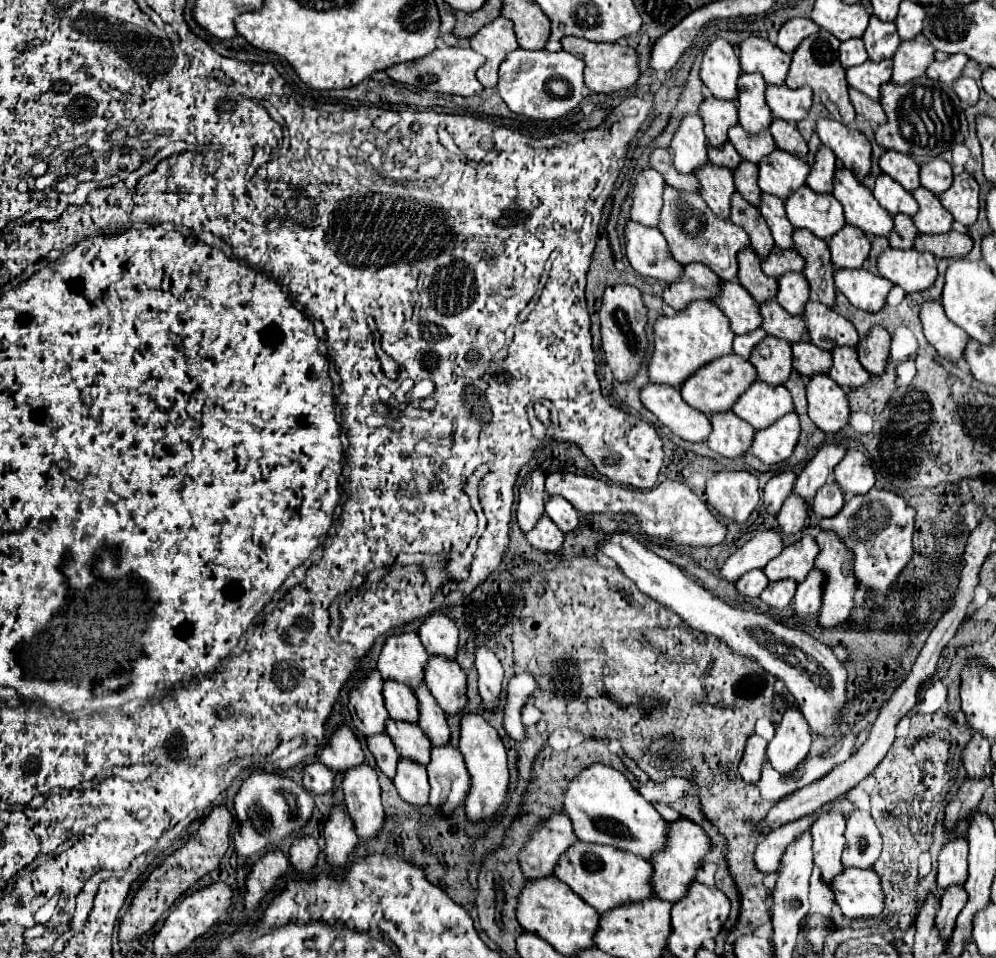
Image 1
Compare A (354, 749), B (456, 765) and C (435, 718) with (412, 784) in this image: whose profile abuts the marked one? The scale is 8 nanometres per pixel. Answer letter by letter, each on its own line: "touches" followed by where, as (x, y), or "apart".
A: apart
B: touches (429, 784)
C: apart

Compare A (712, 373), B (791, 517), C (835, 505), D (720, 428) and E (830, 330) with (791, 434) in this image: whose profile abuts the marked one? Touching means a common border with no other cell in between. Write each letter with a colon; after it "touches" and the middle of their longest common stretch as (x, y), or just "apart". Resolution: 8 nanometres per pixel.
A: apart
B: apart
C: apart
D: touches (752, 441)
E: apart

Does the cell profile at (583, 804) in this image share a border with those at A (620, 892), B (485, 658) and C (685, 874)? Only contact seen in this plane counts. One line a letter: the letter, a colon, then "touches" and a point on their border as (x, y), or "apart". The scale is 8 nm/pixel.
A: touches (616, 848)
B: apart
C: touches (666, 843)

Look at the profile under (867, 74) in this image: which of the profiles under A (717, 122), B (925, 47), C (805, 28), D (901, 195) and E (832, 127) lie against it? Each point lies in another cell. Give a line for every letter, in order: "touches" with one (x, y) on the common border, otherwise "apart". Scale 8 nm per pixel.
A: apart
B: touches (891, 70)
C: apart
D: apart
E: apart

